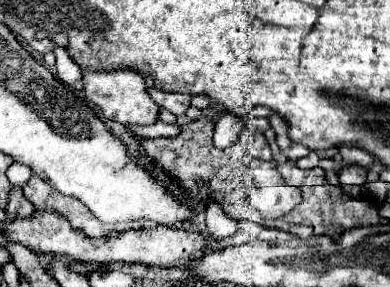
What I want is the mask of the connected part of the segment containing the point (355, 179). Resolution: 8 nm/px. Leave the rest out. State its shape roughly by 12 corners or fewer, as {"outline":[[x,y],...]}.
{"outline":[[357,164],[339,170],[341,184],[365,184],[367,170]]}

